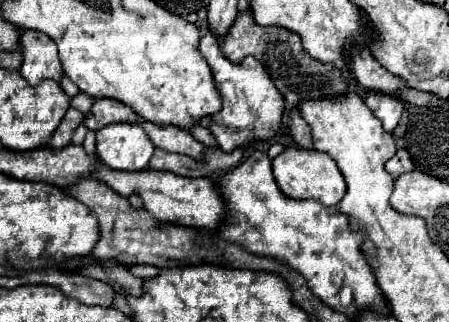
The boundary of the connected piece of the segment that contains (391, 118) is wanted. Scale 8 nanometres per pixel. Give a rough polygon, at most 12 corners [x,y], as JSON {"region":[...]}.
{"region":[[368,91],[364,103],[394,131],[404,109],[396,95]]}

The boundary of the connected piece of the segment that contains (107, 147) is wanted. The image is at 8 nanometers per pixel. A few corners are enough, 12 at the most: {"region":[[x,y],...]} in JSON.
{"region":[[138,123],[96,131],[106,167],[144,171],[154,145]]}

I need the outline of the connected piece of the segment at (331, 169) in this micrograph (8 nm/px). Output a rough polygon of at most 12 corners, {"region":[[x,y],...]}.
{"region":[[288,147],[272,161],[290,199],[338,205],[346,183],[332,157]]}

